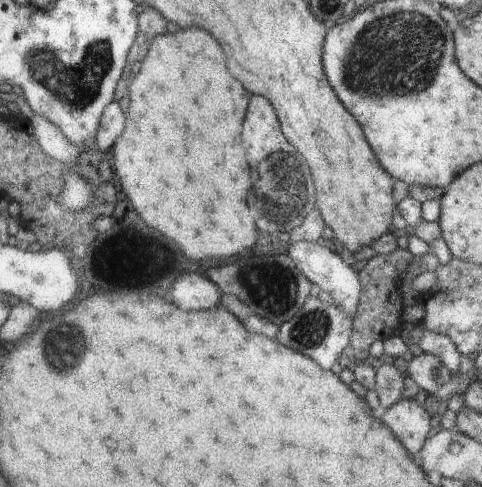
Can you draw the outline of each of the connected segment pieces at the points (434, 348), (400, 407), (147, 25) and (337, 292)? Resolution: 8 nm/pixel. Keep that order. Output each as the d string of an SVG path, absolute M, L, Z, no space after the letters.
M424 329L418 346L420 346L423 352L438 356L442 360L442 364L450 370L451 375L459 372L461 354L459 353L458 346L450 336Z
M400 399L394 406L386 409L381 419L412 456L419 456L430 434L430 416L414 399Z
M156 8L139 12L139 31L139 39L132 48L128 59L129 64L136 64L136 62L140 62L140 58L146 58L152 42L155 42L159 36L168 34L168 19L163 12Z
M294 242L288 250L288 256L294 260L296 268L310 280L311 284L316 284L320 292L328 292L334 296L336 306L348 312L348 316L354 317L358 308L358 298L360 298L361 282L359 273L355 272L351 265L346 263L338 253L332 248L323 245L322 242Z

